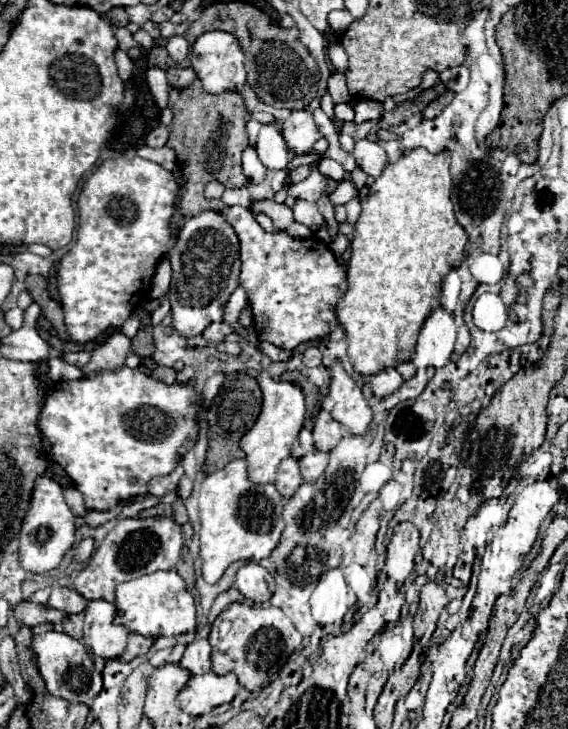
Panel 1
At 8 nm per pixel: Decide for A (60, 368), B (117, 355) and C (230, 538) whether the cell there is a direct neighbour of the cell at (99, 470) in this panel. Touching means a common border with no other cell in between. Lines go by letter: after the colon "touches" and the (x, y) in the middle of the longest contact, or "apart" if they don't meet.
A: touches (69, 379)
B: touches (102, 370)
C: apart

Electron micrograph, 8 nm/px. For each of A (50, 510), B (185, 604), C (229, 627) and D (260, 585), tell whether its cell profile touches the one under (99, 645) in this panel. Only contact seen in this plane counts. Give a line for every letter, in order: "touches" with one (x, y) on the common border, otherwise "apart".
A: apart
B: touches (118, 616)
C: apart
D: apart

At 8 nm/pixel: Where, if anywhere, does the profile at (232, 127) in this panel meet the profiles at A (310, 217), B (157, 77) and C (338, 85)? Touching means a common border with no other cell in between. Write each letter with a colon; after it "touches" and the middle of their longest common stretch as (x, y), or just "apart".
A: apart
B: touches (168, 96)
C: apart

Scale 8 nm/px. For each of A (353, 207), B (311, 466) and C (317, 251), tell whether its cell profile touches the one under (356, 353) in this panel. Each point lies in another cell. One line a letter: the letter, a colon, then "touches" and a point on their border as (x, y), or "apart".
A: touches (359, 215)
B: apart
C: touches (341, 297)

